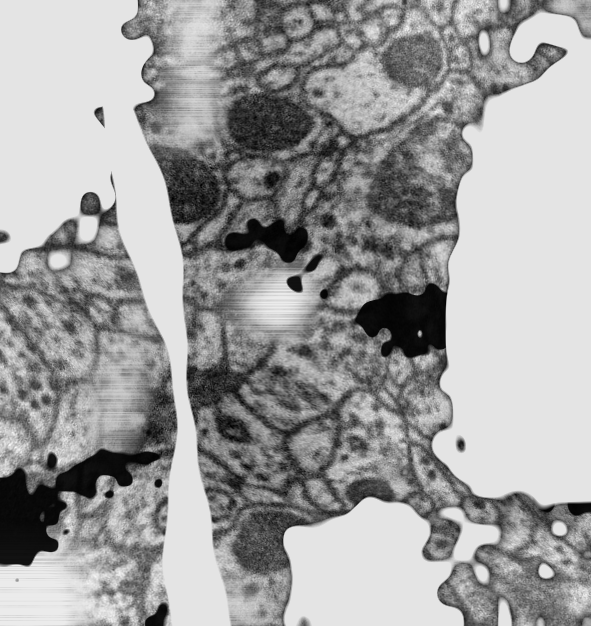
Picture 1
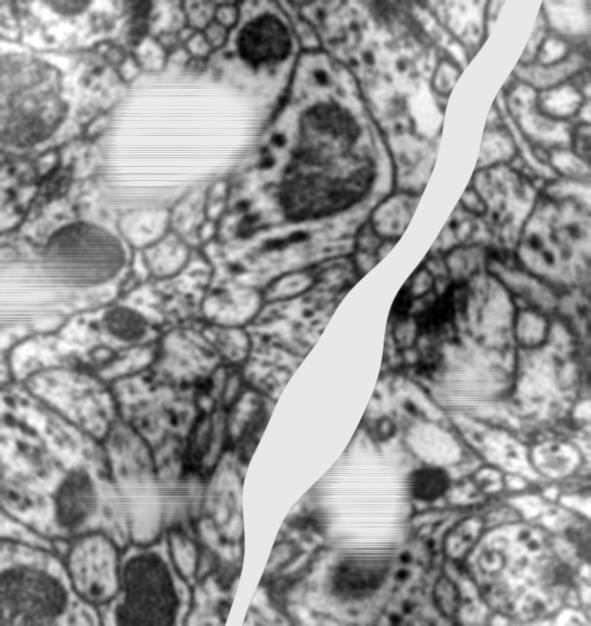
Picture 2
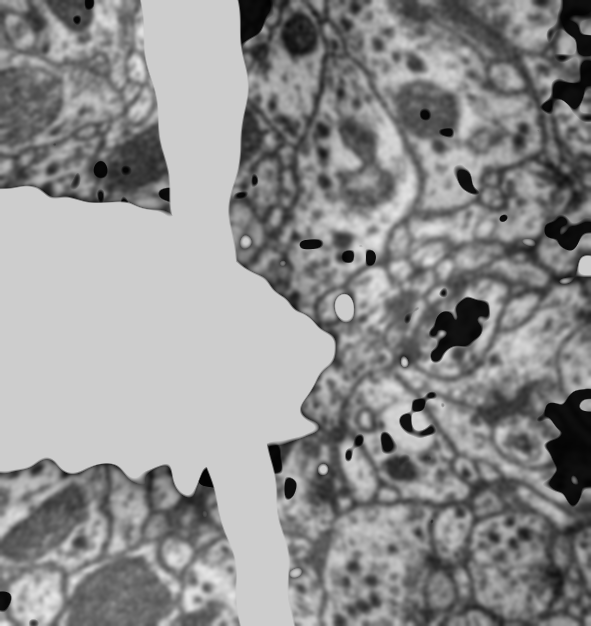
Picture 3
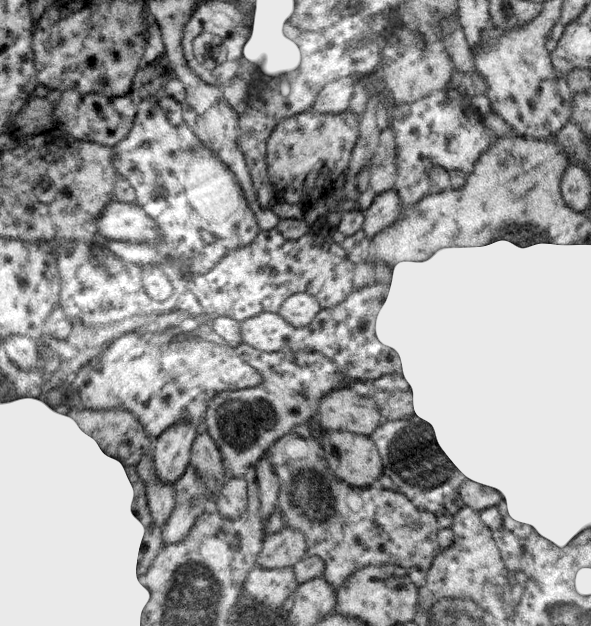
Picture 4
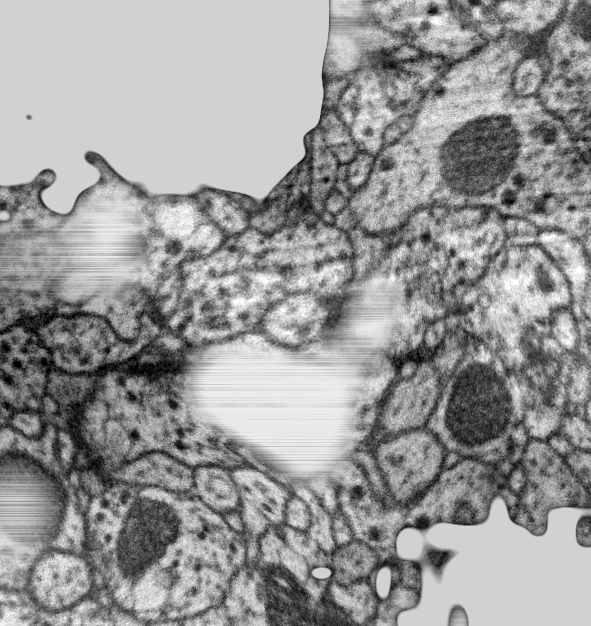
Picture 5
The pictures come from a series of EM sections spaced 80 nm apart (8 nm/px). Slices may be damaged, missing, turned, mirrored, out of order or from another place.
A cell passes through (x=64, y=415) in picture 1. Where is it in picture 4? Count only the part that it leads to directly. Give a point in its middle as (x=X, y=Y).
(x=110, y=429)

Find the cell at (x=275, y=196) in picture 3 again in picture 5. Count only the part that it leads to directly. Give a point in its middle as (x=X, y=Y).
(x=445, y=357)

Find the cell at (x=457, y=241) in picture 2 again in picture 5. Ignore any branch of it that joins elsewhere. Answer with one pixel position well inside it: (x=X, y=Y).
(x=380, y=93)

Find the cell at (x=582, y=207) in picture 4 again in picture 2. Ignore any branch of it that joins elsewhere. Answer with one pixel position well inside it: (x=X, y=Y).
(x=448, y=77)

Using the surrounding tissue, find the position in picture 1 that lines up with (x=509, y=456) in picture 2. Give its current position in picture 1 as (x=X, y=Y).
(x=443, y=497)

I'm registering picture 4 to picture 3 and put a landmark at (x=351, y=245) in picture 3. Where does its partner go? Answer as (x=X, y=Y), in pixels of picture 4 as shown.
(x=361, y=315)

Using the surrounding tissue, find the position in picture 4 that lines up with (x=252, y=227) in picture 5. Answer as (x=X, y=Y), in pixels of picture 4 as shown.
(x=275, y=228)

